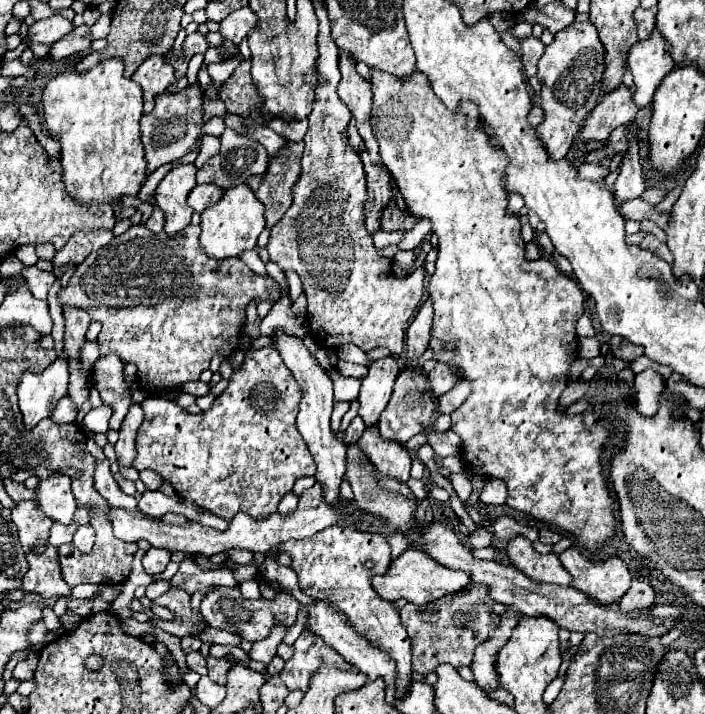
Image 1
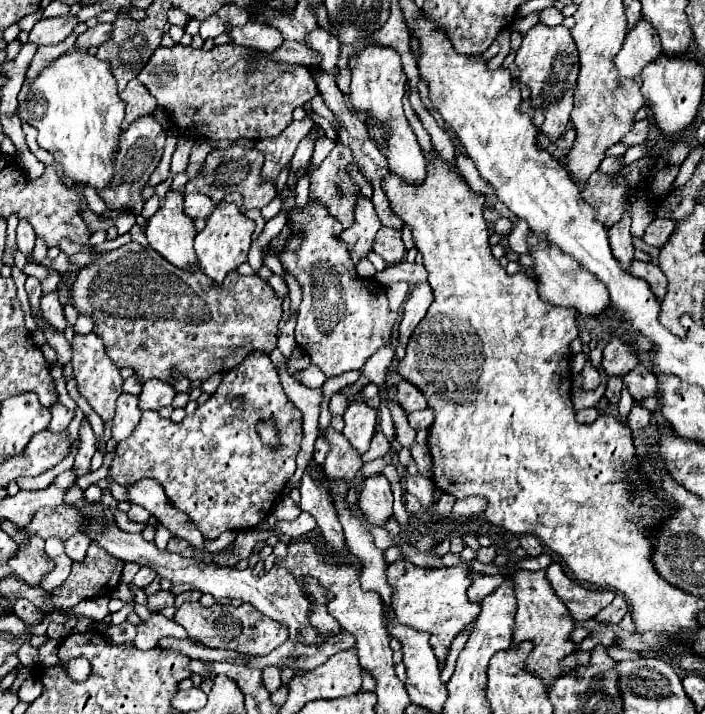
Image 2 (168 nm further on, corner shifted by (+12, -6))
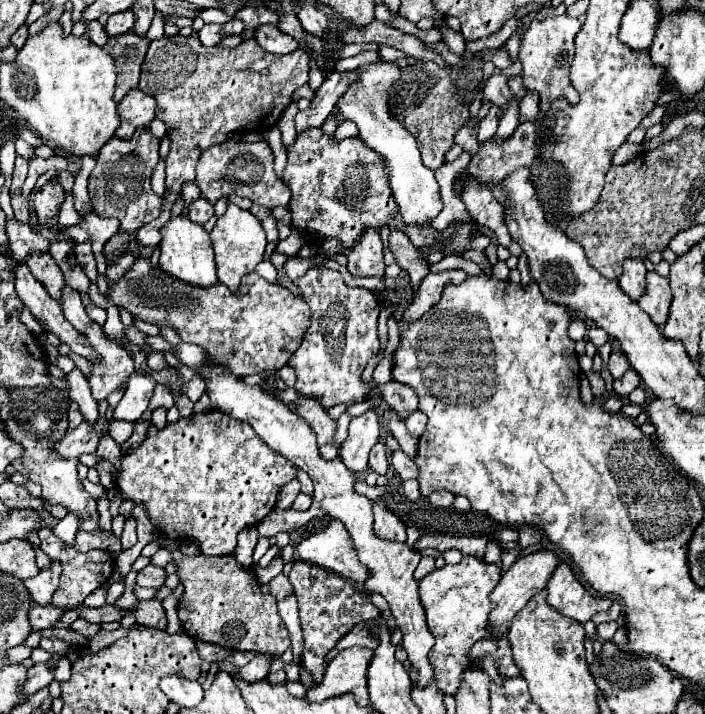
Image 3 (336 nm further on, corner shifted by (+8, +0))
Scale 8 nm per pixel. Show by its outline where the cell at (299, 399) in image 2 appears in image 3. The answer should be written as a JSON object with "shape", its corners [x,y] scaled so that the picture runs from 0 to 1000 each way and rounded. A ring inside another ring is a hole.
{"shape":[[[414,672],[400,682],[397,686],[397,697],[394,697],[394,711],[411,711],[411,706],[417,703],[417,697],[426,692],[426,675]]]}

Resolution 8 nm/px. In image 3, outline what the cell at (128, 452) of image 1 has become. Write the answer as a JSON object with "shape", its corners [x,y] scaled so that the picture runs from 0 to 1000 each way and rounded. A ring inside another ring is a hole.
{"shape":[[[190,521],[187,529],[182,532],[182,541],[179,541],[179,549],[176,549],[170,566],[162,571],[162,585],[193,591],[210,571],[218,541],[221,541],[221,535],[216,529],[199,524],[199,521]]]}

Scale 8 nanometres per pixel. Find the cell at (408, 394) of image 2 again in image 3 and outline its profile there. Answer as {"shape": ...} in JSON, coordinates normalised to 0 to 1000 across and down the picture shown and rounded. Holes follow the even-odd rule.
{"shape":[[[528,532],[528,542],[536,543],[542,557],[550,563],[550,569],[556,569],[573,588],[593,571],[593,555],[576,538],[550,535],[550,538],[542,538],[542,541],[533,541],[533,535]]]}

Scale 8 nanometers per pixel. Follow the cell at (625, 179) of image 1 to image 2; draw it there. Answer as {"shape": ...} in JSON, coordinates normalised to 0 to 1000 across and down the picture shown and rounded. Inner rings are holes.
{"shape":[[[885,300],[885,305],[862,322],[862,333],[865,333],[868,356],[874,359],[874,364],[879,364],[879,373],[885,375],[885,381],[894,381],[891,370],[896,370],[899,364],[899,342],[896,342],[891,300]]]}

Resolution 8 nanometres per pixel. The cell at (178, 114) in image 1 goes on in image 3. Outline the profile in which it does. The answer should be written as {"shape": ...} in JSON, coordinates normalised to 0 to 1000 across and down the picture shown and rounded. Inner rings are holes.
{"shape":[[[196,179],[182,196],[162,190],[145,204],[136,221],[136,235],[128,244],[125,266],[130,272],[133,297],[142,303],[165,303],[170,308],[170,322],[182,328],[190,328],[201,314],[227,303],[230,277],[213,263],[216,238],[227,224],[224,204],[227,196],[213,185],[213,179]]]}

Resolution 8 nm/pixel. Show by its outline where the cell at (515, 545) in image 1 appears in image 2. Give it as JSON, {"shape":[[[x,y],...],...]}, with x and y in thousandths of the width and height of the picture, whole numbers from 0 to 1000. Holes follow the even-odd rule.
{"shape":[[[729,798],[723,804],[732,804],[729,826],[732,826],[732,838],[735,838],[726,902],[729,905],[735,905],[740,899],[755,899],[757,902],[757,908],[749,916],[749,924],[746,924],[746,938],[752,944],[769,950],[774,955],[774,961],[780,961],[789,950],[817,941],[817,936],[797,936],[794,933],[794,927],[803,919],[809,919],[820,910],[820,905],[809,896],[809,888],[811,888],[817,874],[814,874],[809,857],[806,857],[806,852],[800,852],[800,846],[789,838],[783,821],[777,821],[772,798],[763,798],[763,801]]]}

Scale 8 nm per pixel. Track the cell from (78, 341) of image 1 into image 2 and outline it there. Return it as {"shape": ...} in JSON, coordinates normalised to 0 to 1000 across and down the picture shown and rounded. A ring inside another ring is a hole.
{"shape":[[[77,406],[77,409],[71,409],[71,412],[62,412],[62,415],[57,417],[57,431],[60,431],[62,445],[65,445],[82,465],[91,465],[91,459],[94,459],[94,443],[91,443],[88,426],[82,423],[82,406]]]}

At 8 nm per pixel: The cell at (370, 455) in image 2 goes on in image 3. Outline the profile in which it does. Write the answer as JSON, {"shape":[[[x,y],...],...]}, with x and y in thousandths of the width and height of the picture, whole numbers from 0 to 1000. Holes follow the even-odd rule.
{"shape":[[[536,619],[525,633],[525,655],[536,664],[548,664],[550,658],[550,641],[548,641],[548,625],[545,619]]]}

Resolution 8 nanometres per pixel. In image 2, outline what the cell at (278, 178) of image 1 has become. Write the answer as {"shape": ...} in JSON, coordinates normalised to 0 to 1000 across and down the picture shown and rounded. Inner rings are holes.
{"shape":[[[431,162],[428,168],[417,168],[397,190],[374,193],[363,199],[363,207],[374,216],[372,246],[377,252],[391,252],[397,238],[414,224],[417,210],[423,207],[426,196],[443,182],[443,165]]]}

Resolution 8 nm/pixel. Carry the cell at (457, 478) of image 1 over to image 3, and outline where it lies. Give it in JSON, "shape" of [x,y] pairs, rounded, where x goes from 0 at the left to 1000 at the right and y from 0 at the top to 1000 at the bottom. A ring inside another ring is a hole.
{"shape":[[[694,758],[687,779],[687,784],[689,784],[689,787],[692,789],[706,790],[706,793],[711,794],[712,790],[709,782],[709,768],[708,762],[705,762],[702,758]]]}

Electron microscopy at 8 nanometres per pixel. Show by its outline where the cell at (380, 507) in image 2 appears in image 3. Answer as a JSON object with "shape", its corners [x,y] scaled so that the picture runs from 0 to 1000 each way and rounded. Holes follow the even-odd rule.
{"shape":[[[542,700],[530,703],[530,745],[548,756],[576,759],[576,737],[570,725]]]}

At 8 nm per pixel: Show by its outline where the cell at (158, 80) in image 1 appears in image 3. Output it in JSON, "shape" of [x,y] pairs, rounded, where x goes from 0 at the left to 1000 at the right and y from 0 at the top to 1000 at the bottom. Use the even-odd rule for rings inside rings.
{"shape":[[[187,123],[167,146],[170,179],[165,179],[167,193],[184,193],[196,176],[210,176],[221,157],[221,140],[204,132],[199,123]]]}

